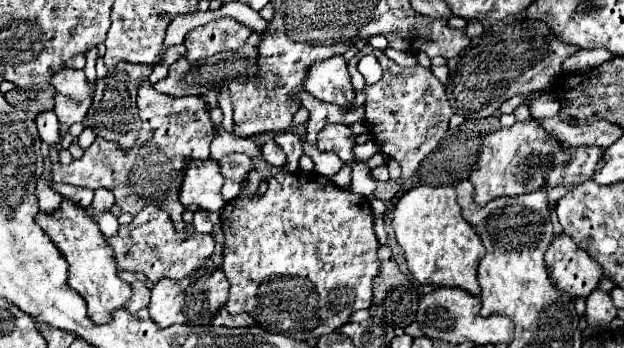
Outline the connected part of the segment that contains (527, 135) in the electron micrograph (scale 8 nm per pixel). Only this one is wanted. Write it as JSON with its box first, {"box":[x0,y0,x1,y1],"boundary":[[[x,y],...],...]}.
{"box":[469,118,567,206],"boundary":[[[535,118],[515,122],[509,128],[499,128],[491,132],[483,140],[481,156],[469,176],[475,186],[475,202],[483,206],[497,196],[519,196],[545,188],[545,176],[547,170],[551,170],[551,158],[559,150],[567,150],[567,146],[561,140],[549,136],[547,130]]]}

